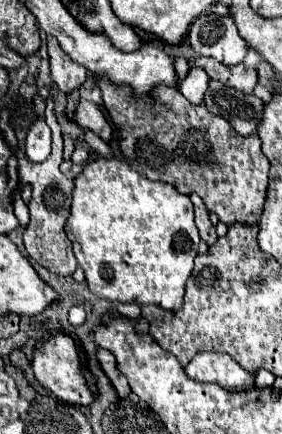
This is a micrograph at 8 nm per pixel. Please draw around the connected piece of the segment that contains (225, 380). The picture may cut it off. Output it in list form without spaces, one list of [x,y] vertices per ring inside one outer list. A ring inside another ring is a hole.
[[[200,352],[186,366],[186,376],[202,384],[218,384],[228,392],[246,392],[254,388],[254,376],[242,370],[226,352]]]

